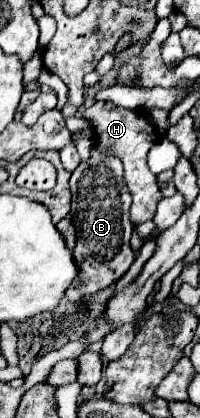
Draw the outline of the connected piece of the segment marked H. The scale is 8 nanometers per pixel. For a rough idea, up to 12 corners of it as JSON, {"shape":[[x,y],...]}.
{"shape":[[86,109],[96,147],[118,157],[132,223],[152,219],[162,193],[146,165],[158,141],[140,111]]}

